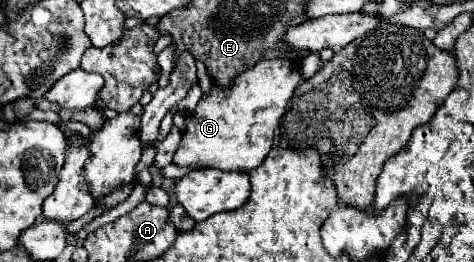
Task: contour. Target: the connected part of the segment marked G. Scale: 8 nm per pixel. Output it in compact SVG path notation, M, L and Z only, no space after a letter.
M260 60L250 70L238 74L232 86L222 88L212 82L212 90L192 112L186 112L186 130L174 154L174 164L182 168L214 168L222 172L250 172L268 156L274 130L286 112L288 100L302 82L296 64L288 60Z

